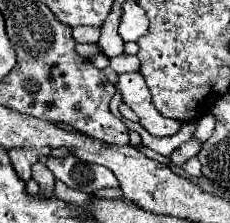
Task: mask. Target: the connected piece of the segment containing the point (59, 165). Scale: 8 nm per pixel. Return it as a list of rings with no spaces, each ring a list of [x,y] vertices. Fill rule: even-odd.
[[[71,154],[65,158],[49,158],[47,168],[53,172],[55,180],[61,180],[73,190],[81,190],[85,194],[95,194],[101,188],[117,188],[117,178],[111,170],[81,162],[79,158],[73,158]]]

